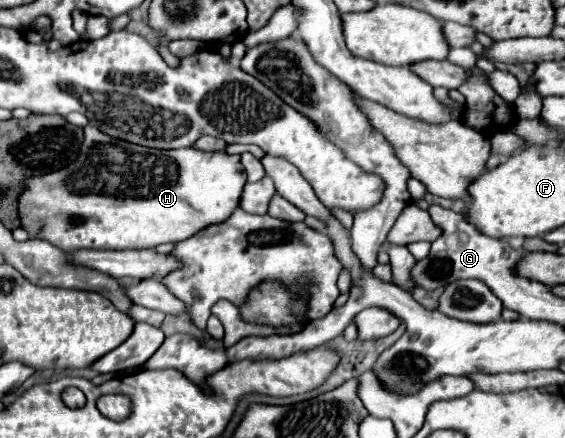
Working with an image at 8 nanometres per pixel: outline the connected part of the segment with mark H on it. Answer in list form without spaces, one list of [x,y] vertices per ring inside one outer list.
[[[88,125],[88,127],[84,127],[84,143],[82,143],[78,159],[74,163],[70,163],[68,167],[60,169],[60,171],[54,171],[54,173],[42,175],[42,177],[30,177],[26,181],[26,191],[20,195],[18,211],[20,211],[22,227],[26,231],[30,231],[32,235],[38,235],[40,239],[50,241],[52,245],[60,247],[66,253],[70,253],[74,249],[132,249],[132,247],[144,249],[144,247],[158,247],[162,243],[184,241],[186,237],[192,237],[192,235],[200,233],[208,225],[218,225],[218,223],[226,221],[232,215],[232,211],[240,205],[240,195],[242,195],[244,185],[246,185],[246,173],[244,173],[244,167],[240,165],[240,155],[228,155],[226,151],[208,153],[208,151],[200,151],[200,149],[194,149],[194,147],[172,149],[172,151],[148,149],[148,147],[140,147],[140,145],[134,145],[134,143],[128,143],[128,141],[108,137],[100,129]]]

